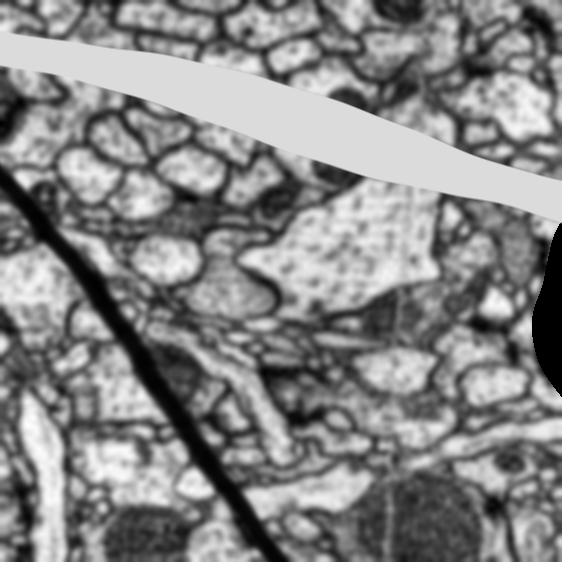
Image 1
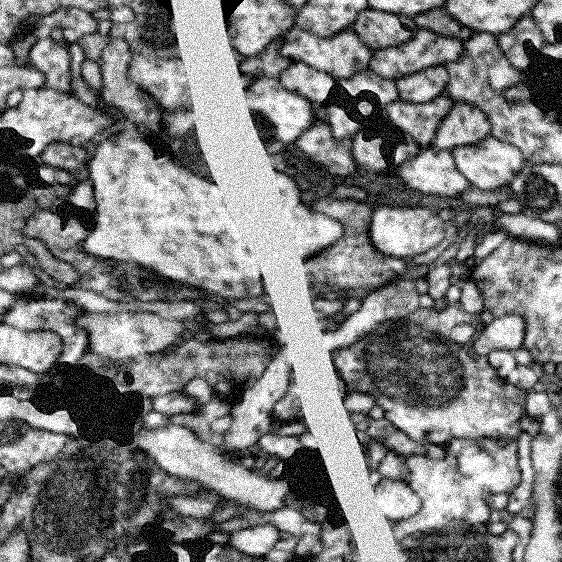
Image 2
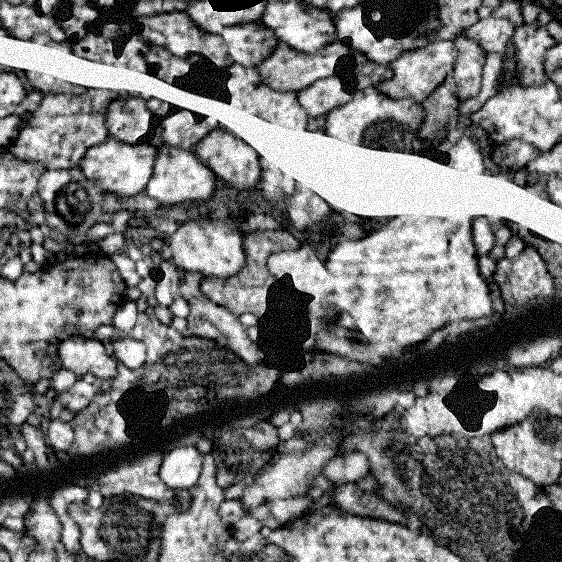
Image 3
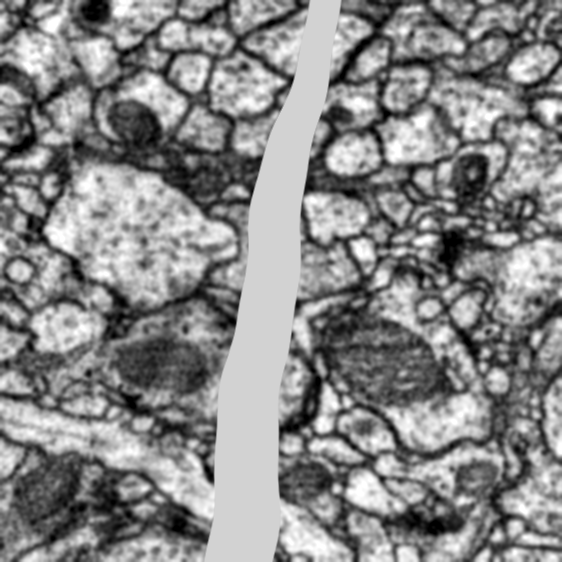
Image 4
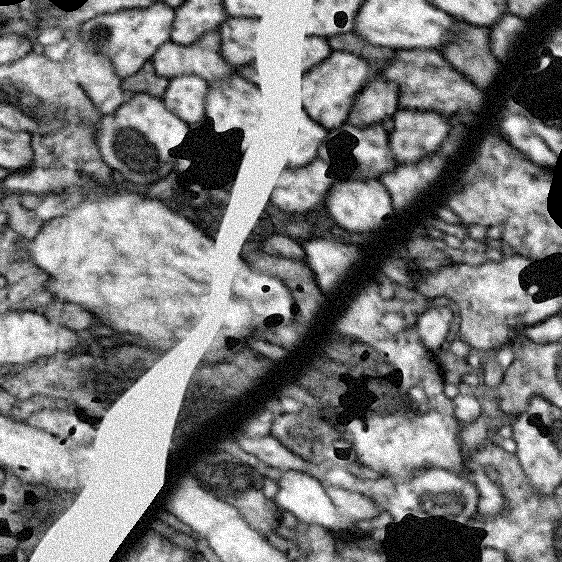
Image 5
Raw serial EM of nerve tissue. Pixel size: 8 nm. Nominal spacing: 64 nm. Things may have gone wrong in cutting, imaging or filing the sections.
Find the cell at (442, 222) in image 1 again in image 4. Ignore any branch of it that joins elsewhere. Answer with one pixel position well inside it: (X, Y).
(51, 185)

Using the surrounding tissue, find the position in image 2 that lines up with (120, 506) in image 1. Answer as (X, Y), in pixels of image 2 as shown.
(476, 518)

